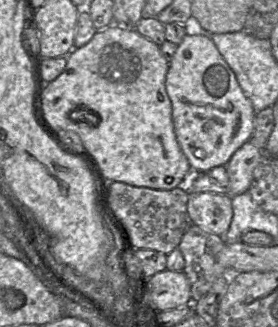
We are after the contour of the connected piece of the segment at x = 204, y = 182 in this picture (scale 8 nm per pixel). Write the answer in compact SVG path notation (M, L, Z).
M217 166L204 173L195 174L190 170L178 187L188 194L204 192L227 194L228 182L225 166Z

